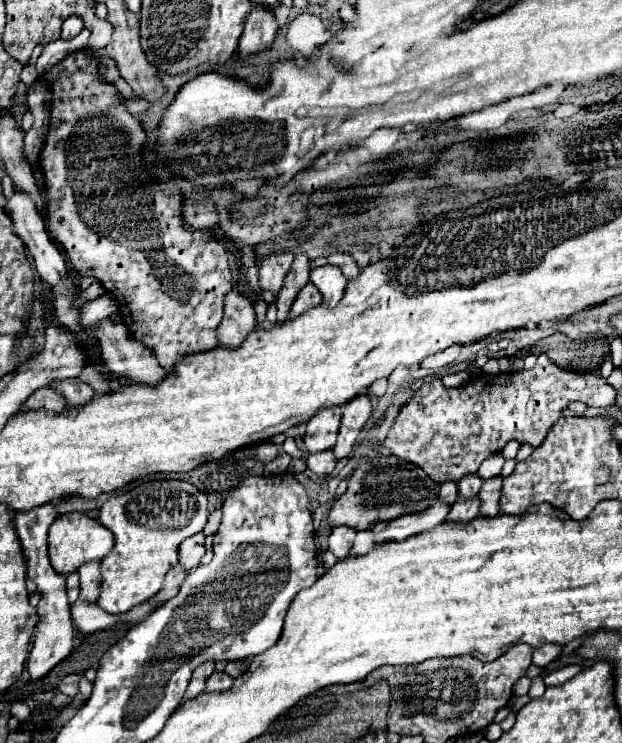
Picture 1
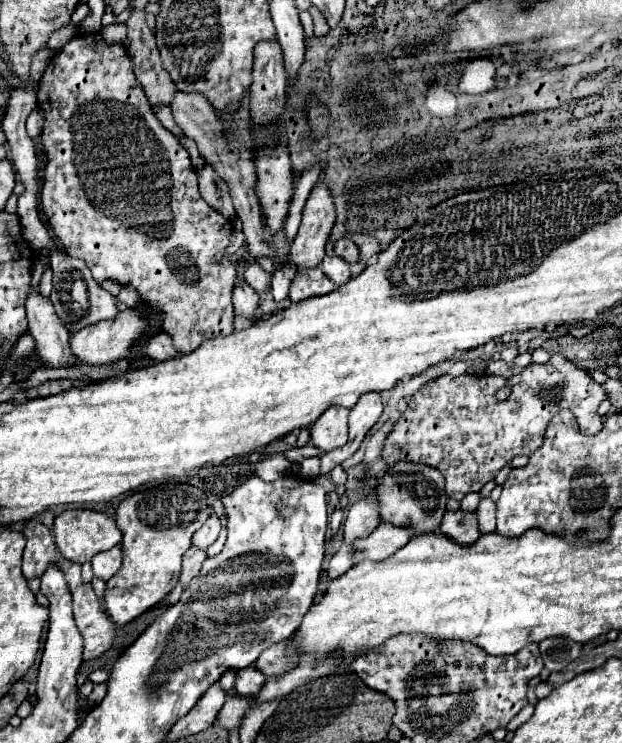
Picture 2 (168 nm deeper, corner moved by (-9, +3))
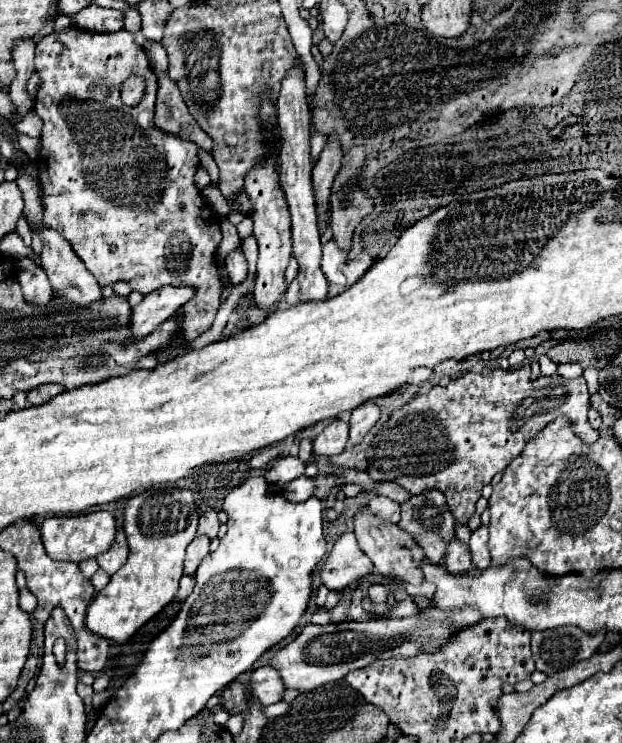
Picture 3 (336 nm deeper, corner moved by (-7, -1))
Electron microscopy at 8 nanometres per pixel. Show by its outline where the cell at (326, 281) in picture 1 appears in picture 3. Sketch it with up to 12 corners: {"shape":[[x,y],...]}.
{"shape":[[333,241],[323,247],[321,269],[329,283],[345,287],[347,253]]}

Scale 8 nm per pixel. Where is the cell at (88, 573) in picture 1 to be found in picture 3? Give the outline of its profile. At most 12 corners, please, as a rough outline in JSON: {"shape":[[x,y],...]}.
{"shape":[[123,531],[109,551],[97,555],[99,569],[113,575],[127,561],[127,539]]}

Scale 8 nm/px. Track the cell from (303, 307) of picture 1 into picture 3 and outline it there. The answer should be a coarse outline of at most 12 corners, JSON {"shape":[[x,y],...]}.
{"shape":[[305,71],[283,77],[279,177],[297,277],[287,305],[327,297],[311,187]]}

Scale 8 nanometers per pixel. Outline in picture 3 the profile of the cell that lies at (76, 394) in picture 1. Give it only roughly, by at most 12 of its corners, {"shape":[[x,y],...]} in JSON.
{"shape":[[17,259],[17,281],[31,305],[53,299],[49,279],[33,259]]}

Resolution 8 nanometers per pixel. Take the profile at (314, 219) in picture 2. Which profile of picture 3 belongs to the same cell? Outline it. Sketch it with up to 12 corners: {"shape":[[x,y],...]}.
{"shape":[[329,139],[313,167],[317,227],[329,227],[331,183],[339,173],[343,153]]}

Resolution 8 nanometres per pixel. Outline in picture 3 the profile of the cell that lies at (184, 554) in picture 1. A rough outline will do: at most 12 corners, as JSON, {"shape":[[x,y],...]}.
{"shape":[[215,509],[199,517],[199,535],[217,537],[219,519]]}

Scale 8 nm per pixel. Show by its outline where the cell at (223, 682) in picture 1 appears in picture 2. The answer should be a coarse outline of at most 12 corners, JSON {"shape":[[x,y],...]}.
{"shape":[[255,669],[237,671],[235,689],[241,697],[259,695],[267,677]]}

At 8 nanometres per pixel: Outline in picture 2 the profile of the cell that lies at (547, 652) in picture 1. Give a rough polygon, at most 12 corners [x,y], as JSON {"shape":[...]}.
{"shape":[[569,637],[539,643],[549,671],[565,671],[581,655],[583,643]]}

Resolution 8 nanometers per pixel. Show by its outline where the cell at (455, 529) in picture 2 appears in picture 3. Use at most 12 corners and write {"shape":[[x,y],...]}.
{"shape":[[453,537],[445,565],[455,573],[471,569],[467,543]]}

